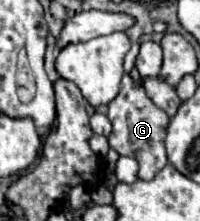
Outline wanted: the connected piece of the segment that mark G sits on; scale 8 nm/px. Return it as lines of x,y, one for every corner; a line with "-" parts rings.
126,74
122,78
122,88
118,96
108,104
108,118
112,122
112,132
108,136
110,146
120,154
120,156
132,156
138,160
138,178
140,180
152,180
166,164
166,148
164,148
164,138
166,138
166,128
168,128
168,114
160,110
146,94
142,86
136,86
134,80

